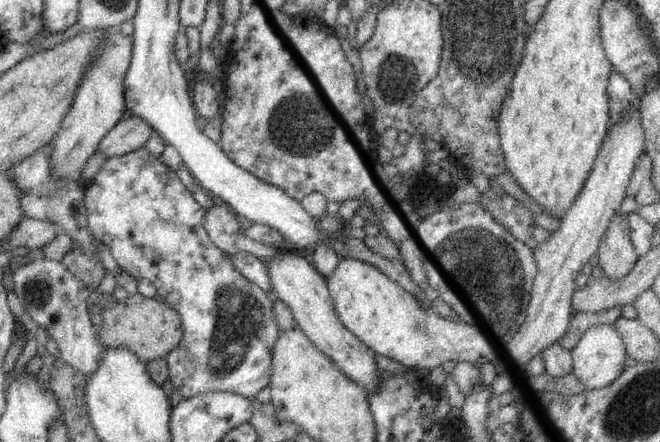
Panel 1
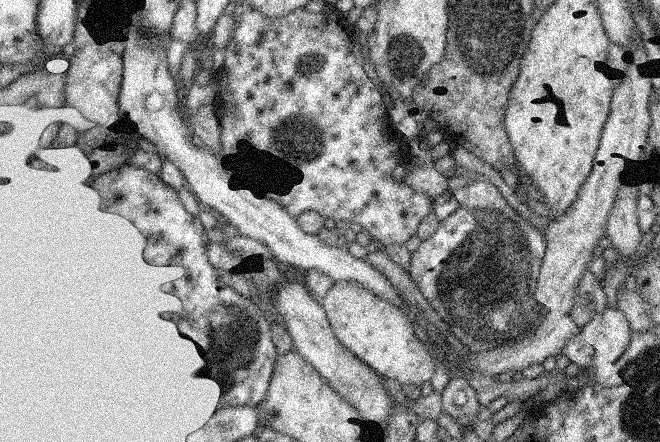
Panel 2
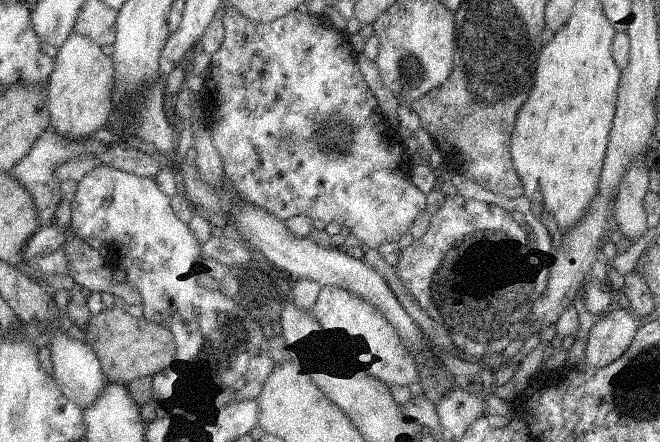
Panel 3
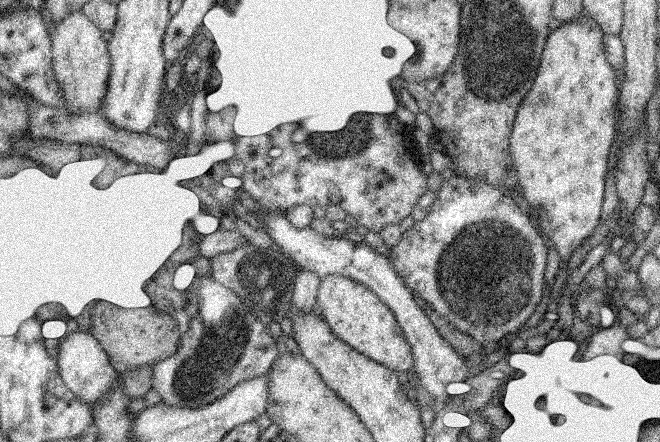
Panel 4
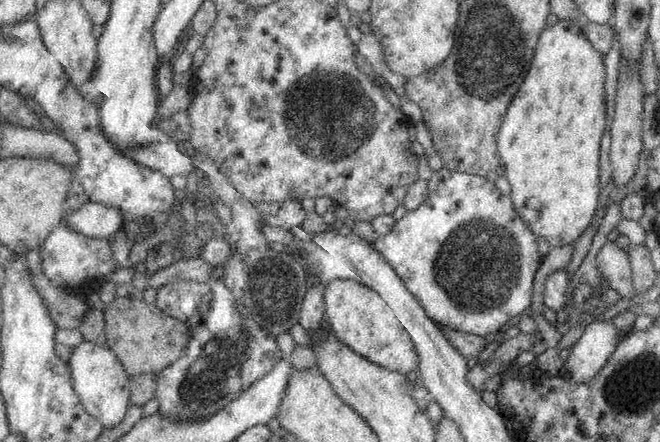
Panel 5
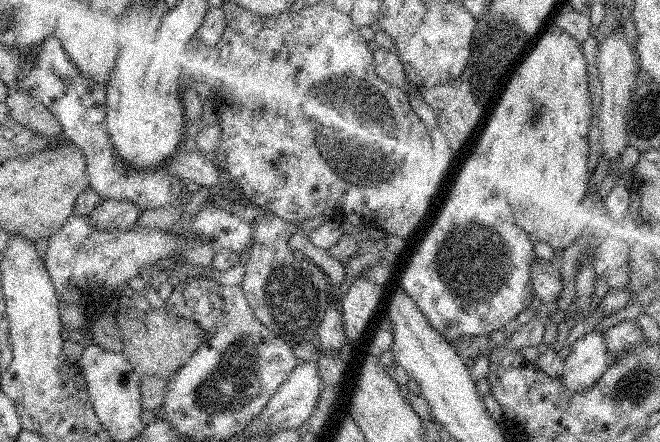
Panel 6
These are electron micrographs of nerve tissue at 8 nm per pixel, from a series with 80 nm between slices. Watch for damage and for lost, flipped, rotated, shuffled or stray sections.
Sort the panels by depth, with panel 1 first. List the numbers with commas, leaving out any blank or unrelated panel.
1, 2, 3, 4, 5, 6

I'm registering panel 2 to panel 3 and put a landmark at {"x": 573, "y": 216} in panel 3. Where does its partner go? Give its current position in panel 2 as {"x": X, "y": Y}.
{"x": 564, "y": 219}

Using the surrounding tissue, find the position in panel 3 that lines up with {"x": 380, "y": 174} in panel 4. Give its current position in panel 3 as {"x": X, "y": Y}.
{"x": 378, "y": 186}

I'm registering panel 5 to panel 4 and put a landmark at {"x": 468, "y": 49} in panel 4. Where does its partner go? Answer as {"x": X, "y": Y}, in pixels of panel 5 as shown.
{"x": 461, "y": 43}

